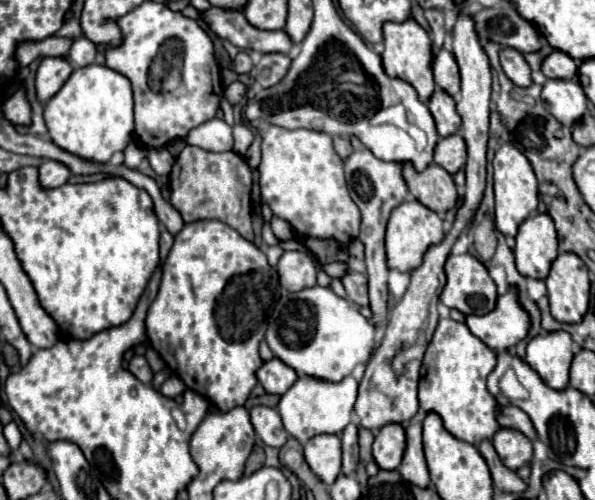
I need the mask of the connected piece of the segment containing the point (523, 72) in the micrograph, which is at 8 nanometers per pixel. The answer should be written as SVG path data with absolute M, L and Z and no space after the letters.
M504 47L500 49L500 65L504 69L504 73L520 87L528 87L532 83L530 77L530 67L524 59L524 55L518 49L512 47Z

